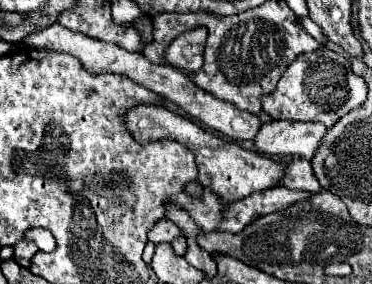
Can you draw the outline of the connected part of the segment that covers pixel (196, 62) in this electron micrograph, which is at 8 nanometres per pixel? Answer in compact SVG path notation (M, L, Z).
M197 26L193 30L187 30L179 34L165 50L163 62L169 66L175 66L179 70L195 72L203 66L203 50L207 40L207 28Z

